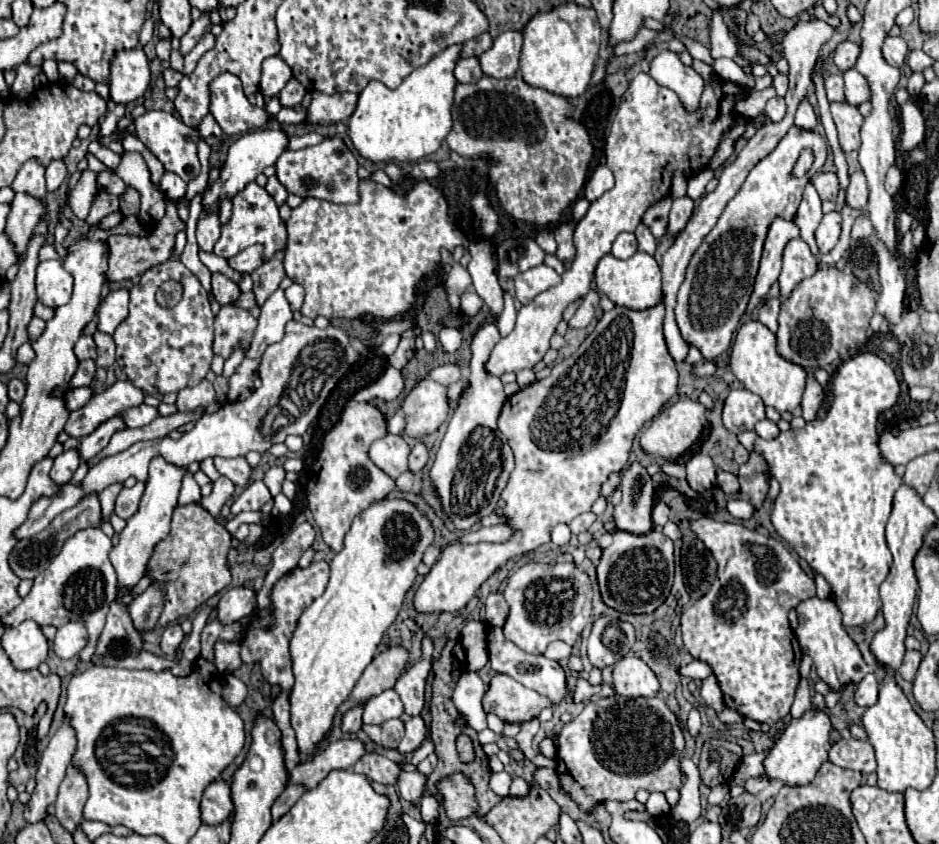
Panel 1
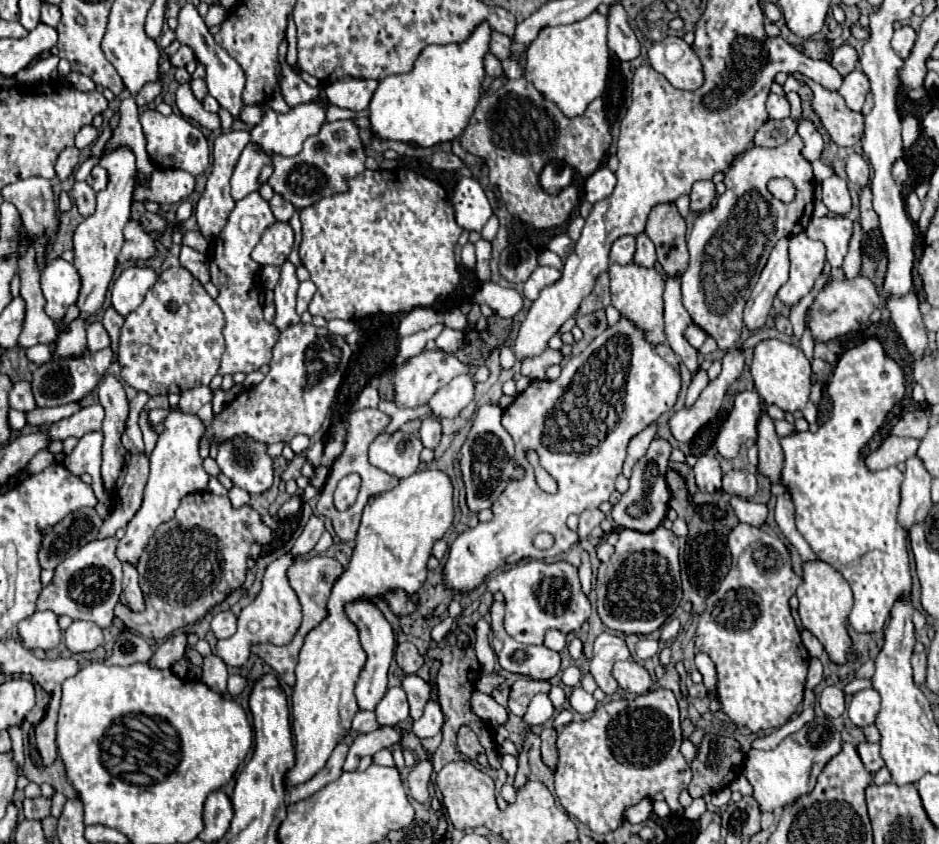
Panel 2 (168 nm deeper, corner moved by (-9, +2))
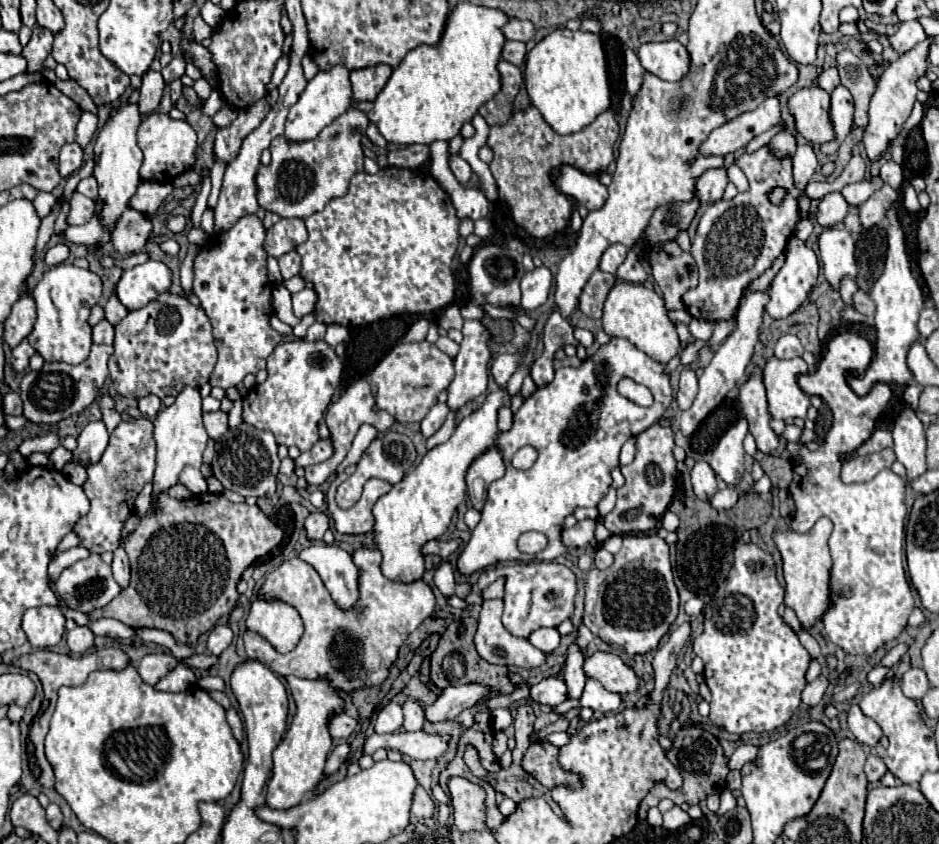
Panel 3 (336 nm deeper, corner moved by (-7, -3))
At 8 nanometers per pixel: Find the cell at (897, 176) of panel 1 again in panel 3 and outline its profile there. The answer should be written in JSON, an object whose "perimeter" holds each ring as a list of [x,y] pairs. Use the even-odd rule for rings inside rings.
{"perimeter":[[[887,160],[883,166],[881,166],[881,180],[885,184],[889,184],[891,188],[901,188],[901,182],[903,182],[903,172],[901,172],[901,166],[897,166],[893,160]]]}

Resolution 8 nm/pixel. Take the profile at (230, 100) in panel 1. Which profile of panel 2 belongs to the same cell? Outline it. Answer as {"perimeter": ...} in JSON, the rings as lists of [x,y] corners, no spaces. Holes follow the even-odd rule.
{"perimeter":[[[187,3],[187,5],[181,7],[181,11],[179,11],[179,15],[177,15],[177,21],[179,21],[179,25],[177,25],[175,31],[177,31],[179,43],[189,45],[189,47],[193,49],[197,61],[201,61],[201,63],[205,65],[205,71],[207,71],[205,81],[207,81],[209,95],[215,97],[217,103],[233,115],[233,119],[237,119],[237,117],[241,115],[243,107],[245,107],[245,103],[243,103],[245,73],[243,73],[241,65],[239,65],[235,59],[231,59],[221,47],[217,47],[217,43],[213,41],[213,35],[209,33],[209,29],[207,29],[203,17],[197,13],[197,7],[195,7],[193,3]]]}

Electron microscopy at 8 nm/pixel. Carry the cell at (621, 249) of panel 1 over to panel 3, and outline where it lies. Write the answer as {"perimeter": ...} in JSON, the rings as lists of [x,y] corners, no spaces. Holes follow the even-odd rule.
{"perimeter":[[[611,244],[611,246],[603,252],[603,256],[601,256],[599,270],[609,272],[609,274],[615,274],[617,268],[623,264],[625,256],[627,256],[627,246],[623,246],[623,244]]]}

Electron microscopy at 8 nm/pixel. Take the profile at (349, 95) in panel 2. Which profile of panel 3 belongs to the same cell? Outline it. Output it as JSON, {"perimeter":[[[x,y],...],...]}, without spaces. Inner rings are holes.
{"perimeter":[[[379,64],[379,66],[367,66],[361,70],[351,72],[351,84],[353,84],[353,100],[375,100],[375,96],[383,90],[391,76],[393,68]]]}

